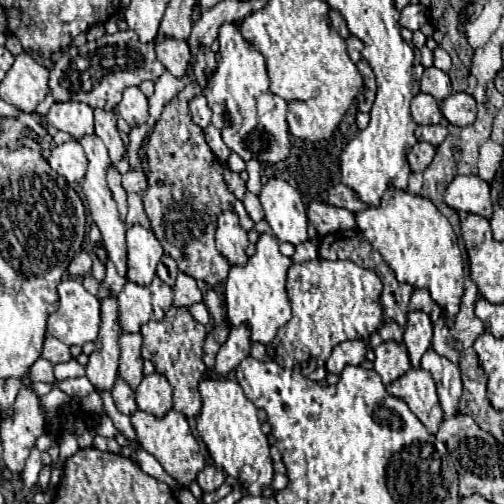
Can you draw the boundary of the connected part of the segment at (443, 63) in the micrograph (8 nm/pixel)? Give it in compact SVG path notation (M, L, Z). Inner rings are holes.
M439 46L435 52L435 66L439 68L439 70L443 70L443 72L447 72L449 68L451 68L451 58L449 58L449 54Z

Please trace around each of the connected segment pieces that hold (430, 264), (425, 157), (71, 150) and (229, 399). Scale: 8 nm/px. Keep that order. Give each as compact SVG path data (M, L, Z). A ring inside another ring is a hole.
M389 186L381 204L377 208L369 206L365 212L357 212L355 220L365 240L383 256L397 280L415 288L427 288L431 298L443 306L447 324L451 326L463 296L463 258L449 220L435 208L435 204L429 198Z
M417 142L409 150L407 160L409 160L409 166L411 166L413 172L423 172L431 164L433 156L435 156L435 146L433 144L429 144L429 142Z
M69 140L63 142L59 146L55 146L47 158L49 166L59 172L69 184L83 180L85 172L87 172L87 160L85 160L85 152L81 148L81 144L77 140Z
M227 376L203 378L199 382L199 392L203 400L201 414L197 416L197 432L207 444L207 450L217 466L221 466L229 476L237 478L247 494L263 494L273 482L273 466L269 456L267 436L261 432L257 418L257 406L243 394L237 380Z

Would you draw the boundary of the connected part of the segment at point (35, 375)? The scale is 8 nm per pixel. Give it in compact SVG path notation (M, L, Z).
M37 358L35 364L29 368L29 380L39 380L39 382L53 382L53 364L49 364L49 360L45 358Z

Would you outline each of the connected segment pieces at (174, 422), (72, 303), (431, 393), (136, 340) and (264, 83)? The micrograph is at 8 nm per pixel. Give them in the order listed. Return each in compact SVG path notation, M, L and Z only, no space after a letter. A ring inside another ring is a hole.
M169 410L165 416L157 418L153 414L147 412L133 412L131 414L131 426L137 432L137 438L143 446L143 450L147 450L149 454L153 454L159 464L173 476L177 478L185 488L191 484L191 480L197 478L197 474L203 470L205 466L205 458L199 452L199 444L195 440L195 436L191 434L191 428L187 424L187 418L175 410Z
M63 280L59 284L59 310L49 316L47 332L67 346L97 340L99 300L89 294L79 280Z
M411 368L405 376L397 378L387 386L391 396L403 398L411 412L427 426L431 434L435 434L443 422L443 410L435 392L435 382L423 368Z
M141 332L121 334L121 358L119 358L119 376L131 386L137 388L143 380L143 358L141 358Z
M225 22L219 28L217 36L221 44L221 62L217 70L207 80L207 88L203 94L209 100L209 106L213 110L213 124L223 132L223 142L237 152L245 162L251 158L257 158L259 162L279 162L289 156L289 126L287 126L287 102L279 96L271 94L269 90L269 78L267 68L261 52L249 44L235 22ZM269 94L275 102L273 110L259 112L257 102L261 96Z

